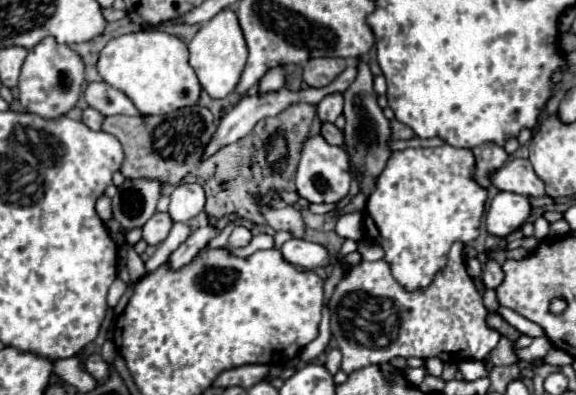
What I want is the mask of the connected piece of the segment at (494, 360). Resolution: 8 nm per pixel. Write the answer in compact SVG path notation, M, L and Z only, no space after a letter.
M501 336L497 348L493 348L493 356L489 356L489 360L485 360L485 362L489 362L489 364L499 364L499 366L507 366L507 364L513 364L513 362L517 362L517 360L519 360L519 358L515 356L515 352L509 350L509 338Z

